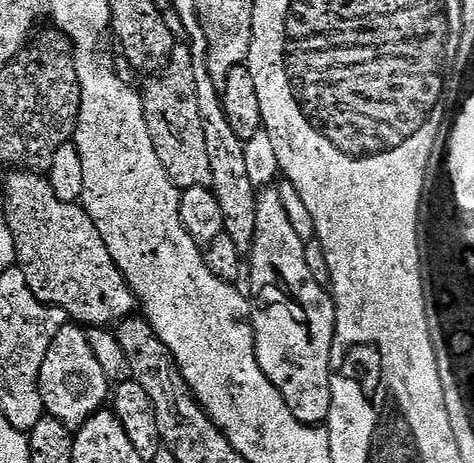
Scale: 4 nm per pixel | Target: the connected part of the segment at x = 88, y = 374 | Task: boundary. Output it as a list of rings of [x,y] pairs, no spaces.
[[[69,322],[61,327],[51,342],[50,349],[47,350],[46,358],[43,360],[42,369],[39,370],[38,390],[42,396],[42,406],[44,411],[50,417],[57,419],[66,425],[70,430],[76,430],[81,425],[86,424],[96,412],[102,411],[101,404],[110,399],[111,384],[109,388],[109,380],[105,377],[105,368],[101,365],[99,357],[93,353],[93,348],[89,345],[89,340],[85,337],[86,329],[78,326],[76,323]]]

